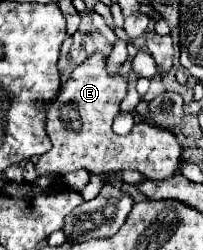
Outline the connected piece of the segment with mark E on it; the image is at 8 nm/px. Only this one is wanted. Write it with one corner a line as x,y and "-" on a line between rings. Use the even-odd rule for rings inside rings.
95,51
71,73
75,73
75,77
69,77
61,85
55,101
39,103
39,109
45,113
47,135
53,143
51,151
39,157
41,175
65,175
77,169
87,169
89,173
133,169
147,179
167,179
177,173
181,165
181,145
171,131
155,129
154,125
142,121
125,137
113,133
111,123
127,93
127,81
121,75
121,69
109,73
107,57
101,51

